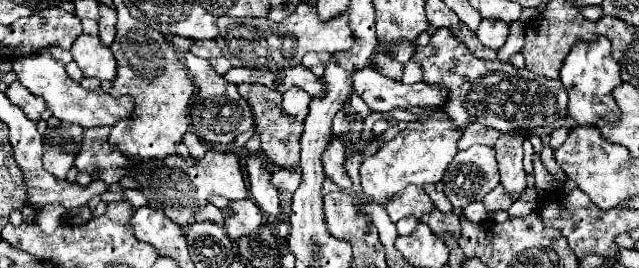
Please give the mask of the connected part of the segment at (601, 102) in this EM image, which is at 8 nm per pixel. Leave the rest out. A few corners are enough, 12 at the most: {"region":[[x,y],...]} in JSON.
{"region":[[577,42],[561,68],[569,116],[615,122],[621,66],[611,44]]}

